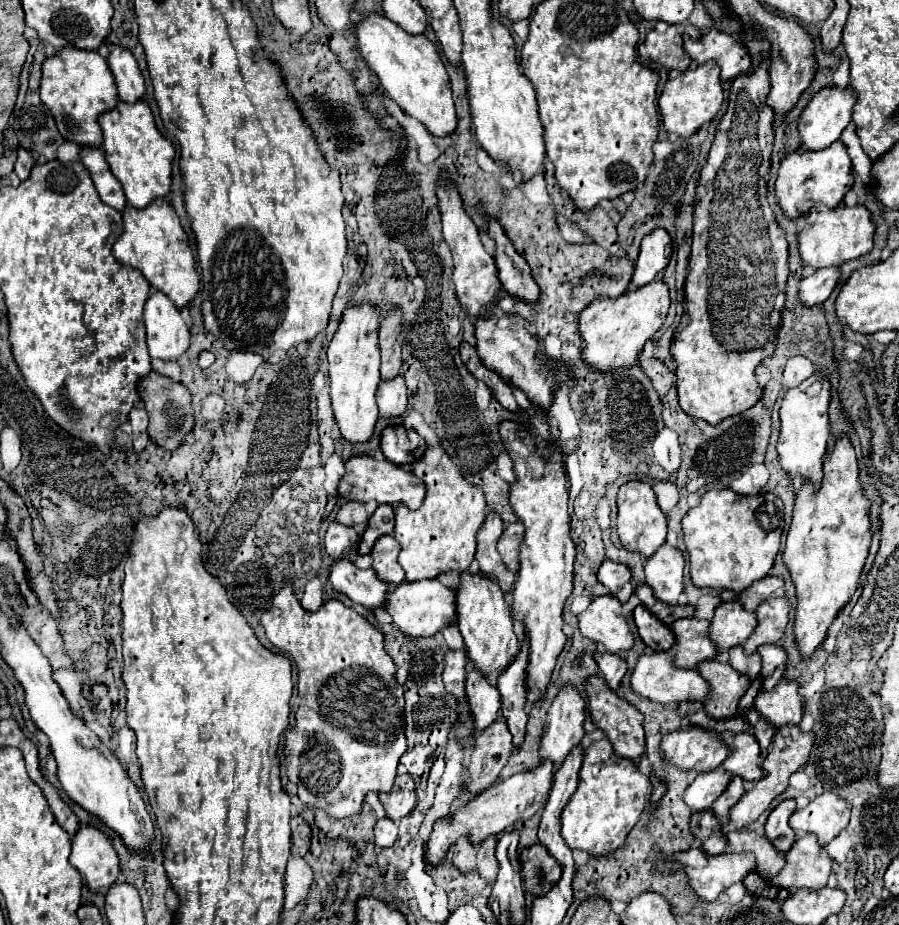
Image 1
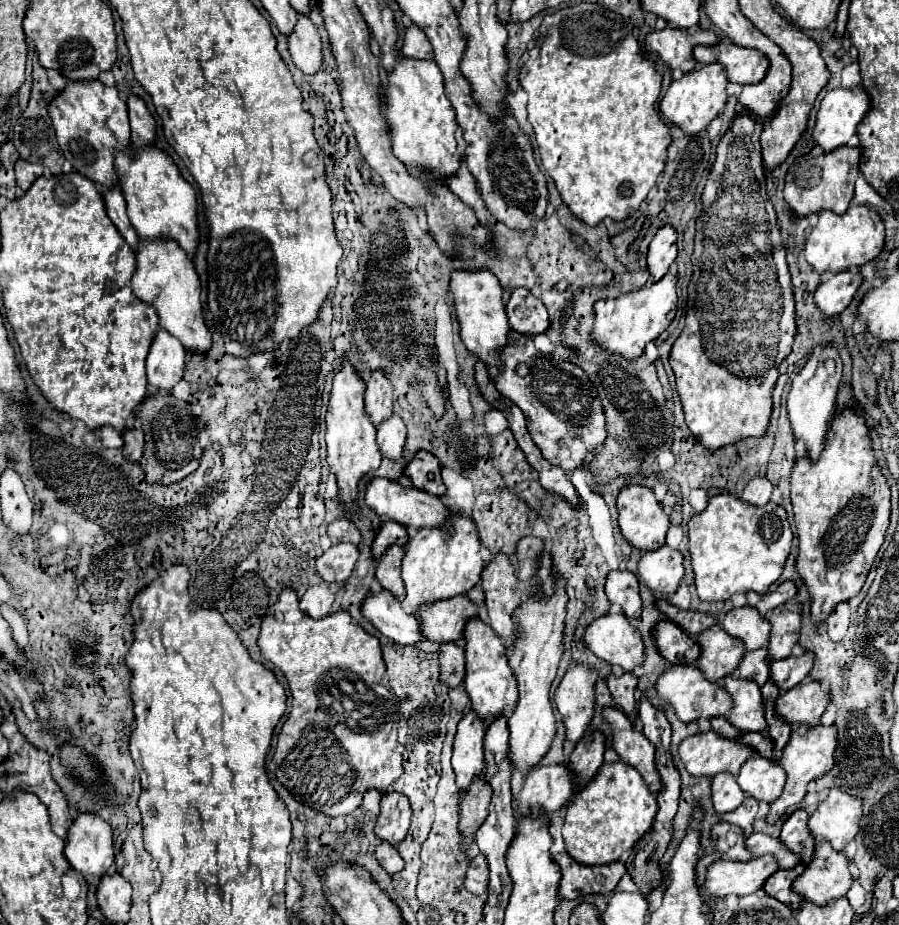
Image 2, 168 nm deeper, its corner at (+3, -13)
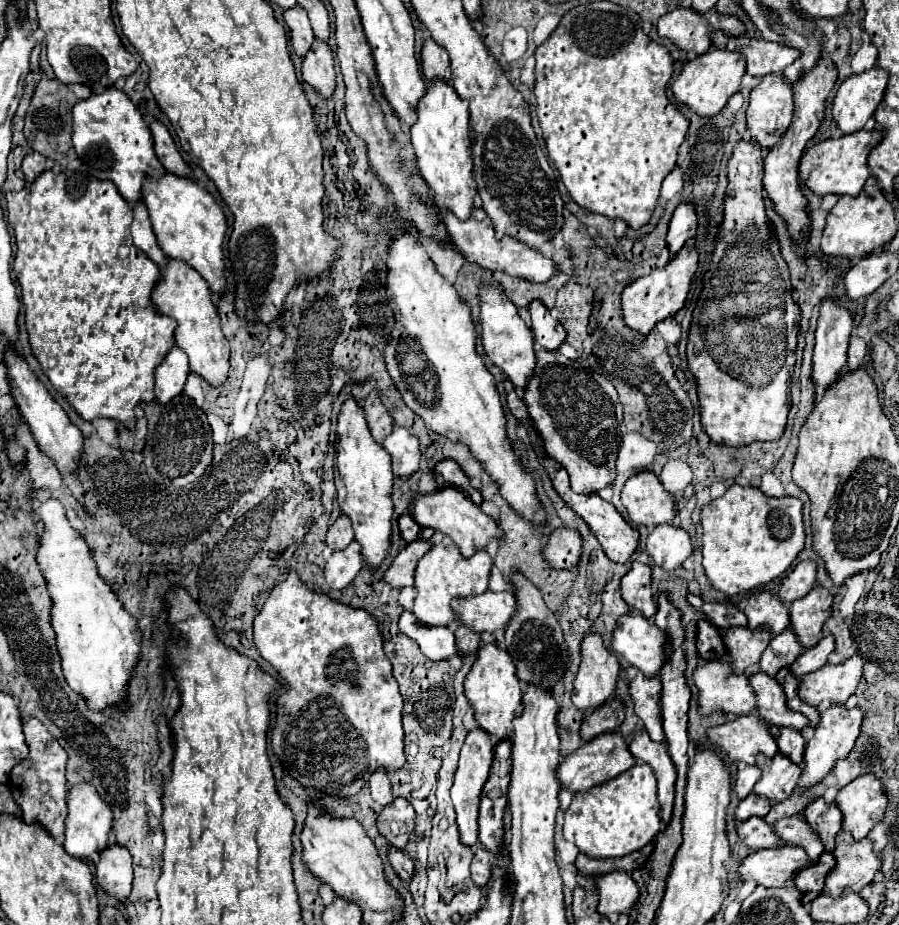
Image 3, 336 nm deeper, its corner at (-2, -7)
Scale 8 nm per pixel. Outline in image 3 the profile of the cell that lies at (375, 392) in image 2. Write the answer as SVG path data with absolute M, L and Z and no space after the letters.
M372 391L366 399L364 399L364 415L366 415L366 421L368 421L368 427L372 431L372 437L376 443L382 443L390 433L392 433L392 427L394 427L394 419L388 415L386 407L382 405L382 399L376 391Z

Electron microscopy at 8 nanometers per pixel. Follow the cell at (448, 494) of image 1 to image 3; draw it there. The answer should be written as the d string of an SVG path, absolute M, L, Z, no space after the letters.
M448 537L442 539L442 543L432 545L432 549L426 553L426 557L420 559L416 567L416 587L418 597L414 599L414 615L424 625L452 625L456 621L456 613L450 605L456 597L470 597L480 595L488 589L488 575L492 569L492 559L486 551L478 551L478 555L466 559L454 543L450 543Z

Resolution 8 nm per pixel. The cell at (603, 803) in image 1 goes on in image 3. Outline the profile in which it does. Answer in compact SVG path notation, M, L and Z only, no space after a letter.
M638 763L622 775L596 785L584 793L578 793L572 805L566 809L564 837L572 841L582 853L592 859L624 857L648 845L662 829L658 817L656 777L648 765Z

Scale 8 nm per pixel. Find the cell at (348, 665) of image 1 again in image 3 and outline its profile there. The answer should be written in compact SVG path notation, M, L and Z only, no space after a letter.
M292 571L286 581L278 583L274 587L274 591L266 599L262 611L256 615L256 619L254 619L254 645L260 651L260 655L278 671L282 683L286 685L284 693L280 693L278 699L276 699L276 725L274 725L274 731L272 731L272 749L278 755L278 759L282 761L284 769L294 779L298 779L304 787L312 787L312 789L318 787L316 791L322 791L330 797L352 797L368 783L368 779L370 779L370 775L374 773L376 767L386 767L388 771L396 771L406 763L404 731L402 731L402 719L400 719L404 699L398 693L398 683L392 675L392 663L388 661L388 657L382 649L382 637L380 637L380 631L378 631L378 623L368 611L338 603L324 593L316 593L316 591L308 589L306 583L300 581L296 571Z

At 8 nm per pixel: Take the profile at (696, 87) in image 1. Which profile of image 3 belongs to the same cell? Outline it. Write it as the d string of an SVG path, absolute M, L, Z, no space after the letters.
M710 47L704 55L696 55L690 61L684 63L682 73L678 79L672 83L674 97L688 105L694 113L702 117L712 117L724 109L728 99L740 89L742 77L746 73L746 59L744 55L736 51L726 51L726 49L716 49Z

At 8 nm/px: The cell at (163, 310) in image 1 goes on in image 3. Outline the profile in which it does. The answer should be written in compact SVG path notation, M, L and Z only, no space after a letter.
M172 347L172 351L162 361L162 365L156 369L156 385L154 385L156 401L168 403L176 395L180 395L188 373L190 369L186 355L178 347Z

